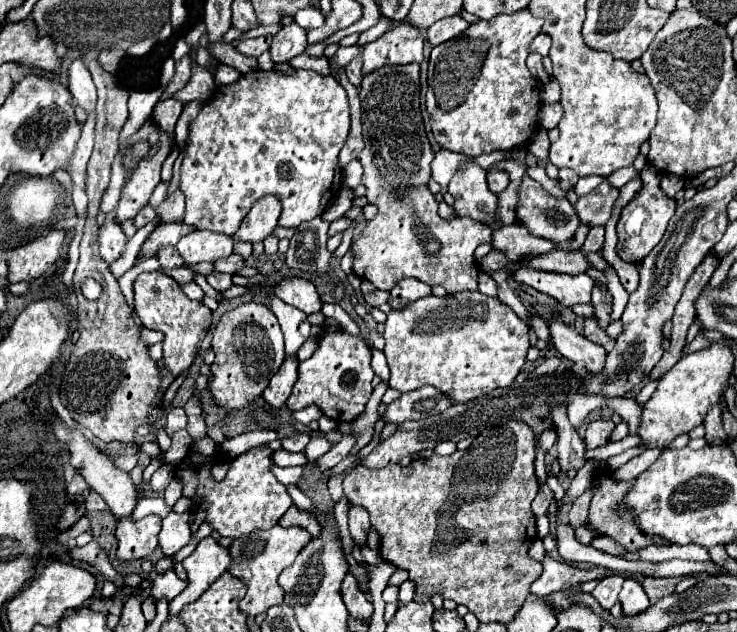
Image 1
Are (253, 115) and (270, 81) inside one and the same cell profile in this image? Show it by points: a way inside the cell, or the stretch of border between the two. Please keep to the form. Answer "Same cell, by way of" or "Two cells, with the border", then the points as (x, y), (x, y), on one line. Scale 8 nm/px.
Same cell, by way of (259, 117)

